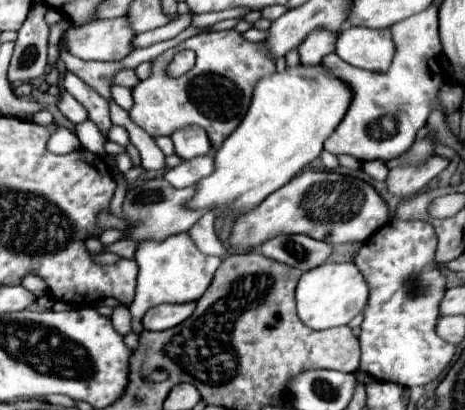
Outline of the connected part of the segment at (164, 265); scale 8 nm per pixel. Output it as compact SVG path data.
M180 233L170 235L168 239L164 239L164 243L140 243L140 247L136 249L136 263L140 267L138 287L134 303L128 308L132 316L132 332L141 333L141 319L148 309L160 303L188 303L200 299L212 283L214 271L220 265L220 257L204 255L188 233Z

